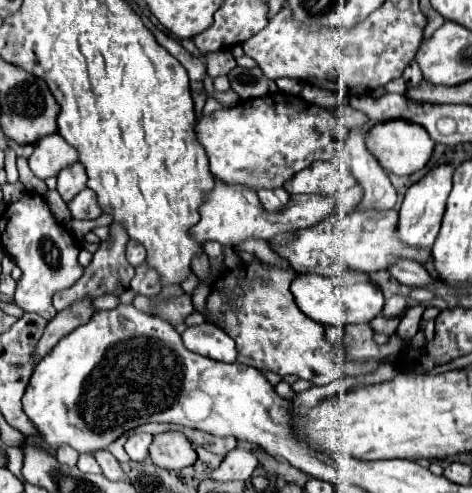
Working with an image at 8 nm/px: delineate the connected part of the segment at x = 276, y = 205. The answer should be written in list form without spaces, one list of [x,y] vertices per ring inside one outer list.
[[[279,188],[279,190],[259,190],[259,200],[263,204],[265,210],[271,210],[271,212],[277,212],[277,210],[283,210],[289,202],[289,192],[285,188]]]

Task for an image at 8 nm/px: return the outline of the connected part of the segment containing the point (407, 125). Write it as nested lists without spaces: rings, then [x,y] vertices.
[[[387,120],[387,122],[375,124],[367,132],[367,148],[379,158],[379,164],[387,172],[397,174],[397,176],[409,176],[421,170],[429,162],[435,142],[431,142],[431,136],[419,124],[413,124],[407,120]]]

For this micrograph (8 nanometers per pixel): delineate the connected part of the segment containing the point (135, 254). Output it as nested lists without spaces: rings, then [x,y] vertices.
[[[129,240],[129,242],[127,242],[127,262],[137,268],[143,260],[145,260],[145,250],[143,250],[143,246],[139,246],[135,240]]]

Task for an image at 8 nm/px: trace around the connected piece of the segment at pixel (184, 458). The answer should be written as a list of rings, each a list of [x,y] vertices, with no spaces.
[[[163,432],[153,438],[153,444],[149,446],[149,456],[155,462],[155,466],[165,470],[181,470],[185,466],[191,466],[197,458],[197,452],[191,444],[191,440],[183,432]]]

